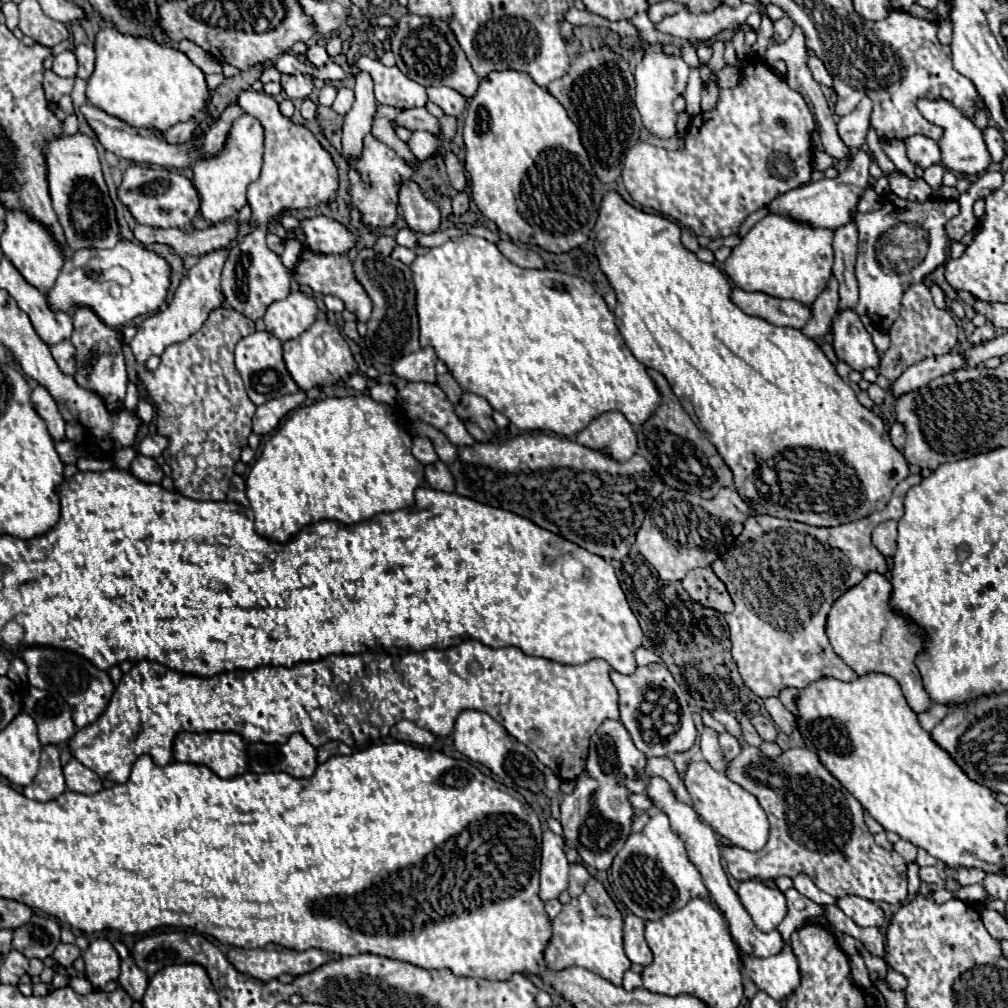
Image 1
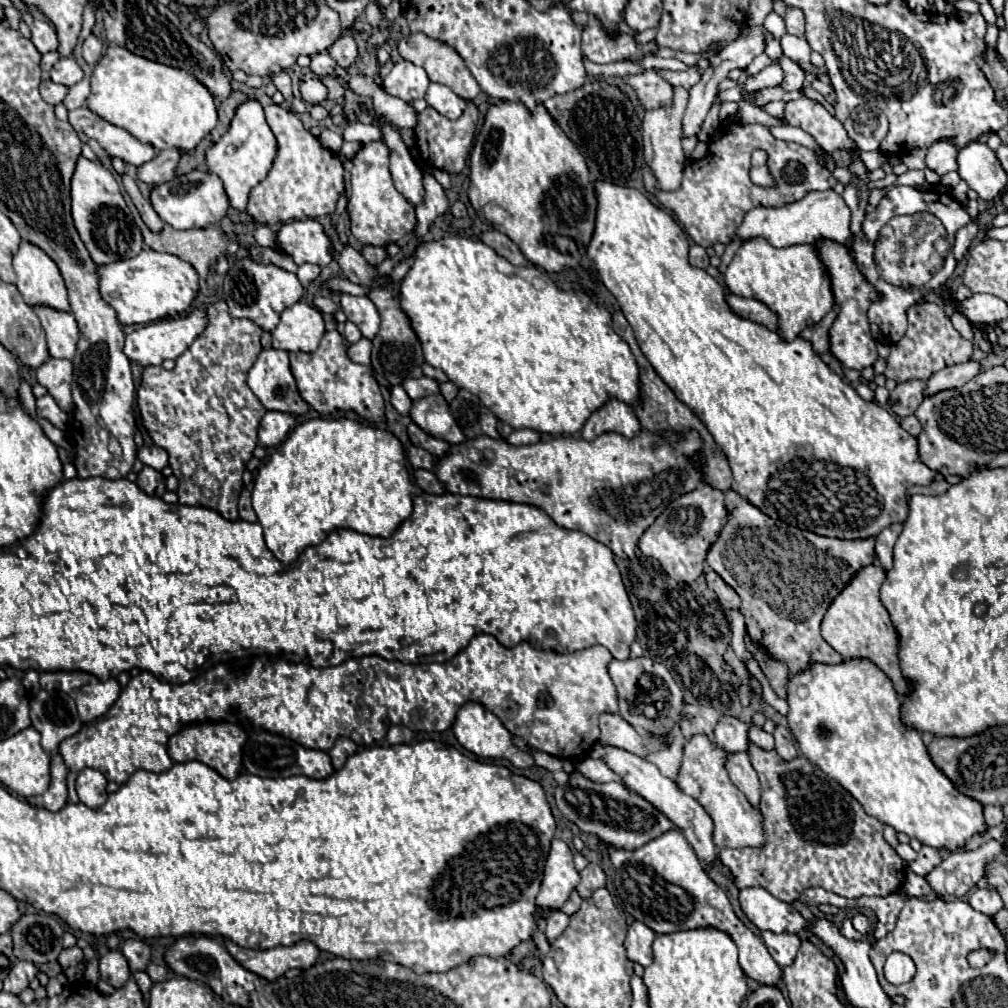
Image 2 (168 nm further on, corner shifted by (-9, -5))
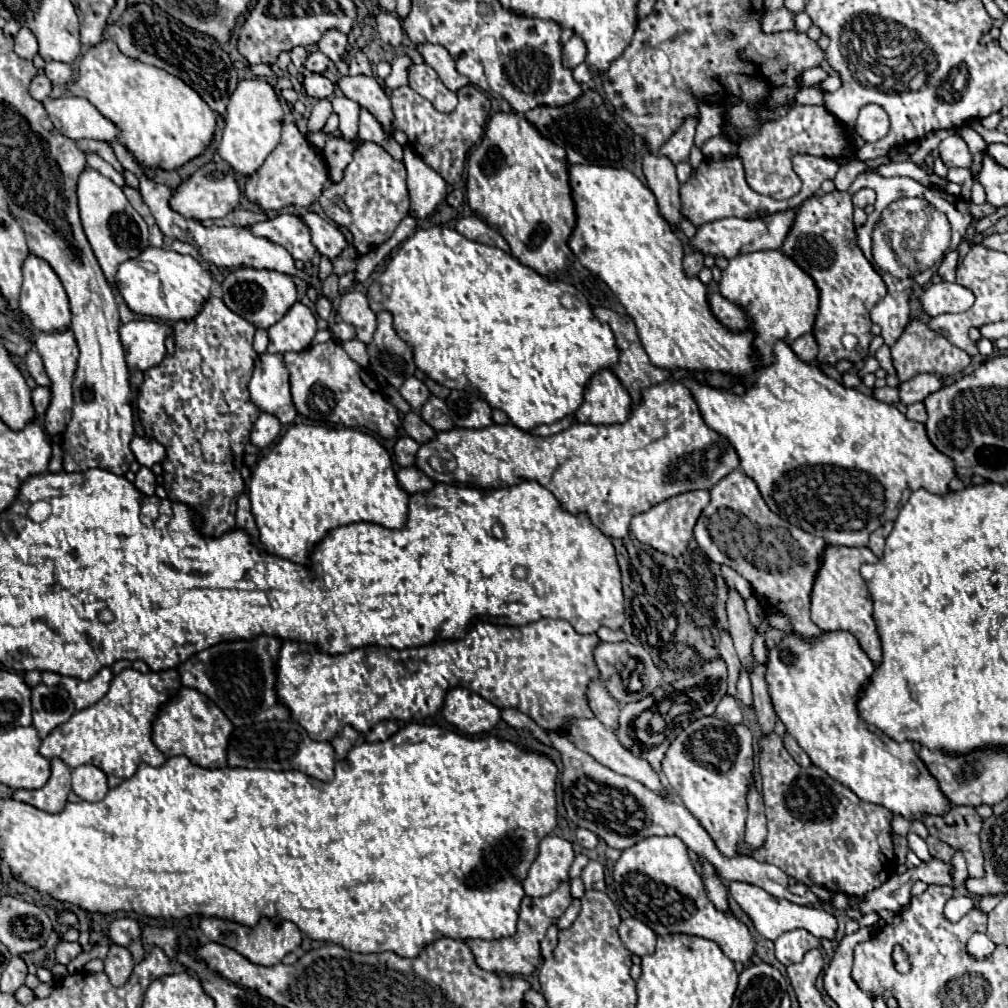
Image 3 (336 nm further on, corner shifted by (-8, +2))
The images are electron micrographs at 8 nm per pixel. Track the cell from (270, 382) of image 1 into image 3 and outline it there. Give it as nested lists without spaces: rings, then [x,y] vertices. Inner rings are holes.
[[[263,353],[257,359],[251,383],[251,401],[261,413],[269,413],[281,421],[281,425],[291,425],[297,411],[289,393],[289,371],[281,355]]]

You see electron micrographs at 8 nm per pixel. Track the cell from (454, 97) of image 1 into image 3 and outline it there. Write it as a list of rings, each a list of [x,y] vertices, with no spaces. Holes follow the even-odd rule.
[[[427,63],[409,67],[409,87],[415,89],[421,97],[429,99],[441,113],[451,113],[457,107],[457,95],[441,83],[435,69]]]

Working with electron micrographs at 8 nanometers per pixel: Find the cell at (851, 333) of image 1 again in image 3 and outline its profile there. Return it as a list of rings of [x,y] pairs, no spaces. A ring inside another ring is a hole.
[[[831,191],[831,193],[823,193],[823,195],[813,195],[809,199],[805,199],[795,213],[795,221],[783,241],[781,253],[787,255],[791,261],[795,261],[817,285],[819,289],[819,311],[817,311],[817,319],[815,319],[815,327],[813,327],[813,335],[815,341],[819,345],[819,355],[817,361],[819,363],[829,363],[835,365],[841,359],[847,359],[851,363],[859,363],[867,357],[869,351],[869,343],[871,343],[871,317],[869,317],[869,309],[873,309],[883,297],[885,297],[885,283],[881,279],[881,275],[873,269],[873,265],[867,261],[867,257],[863,255],[863,251],[857,245],[857,237],[855,237],[855,225],[853,225],[853,203],[851,203],[851,195],[847,191]],[[845,333],[851,333],[859,339],[857,347],[853,351],[847,351],[841,343],[841,337]]]

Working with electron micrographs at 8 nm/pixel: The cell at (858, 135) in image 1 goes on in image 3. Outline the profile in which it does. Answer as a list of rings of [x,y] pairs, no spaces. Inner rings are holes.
[[[865,105],[865,109],[861,109],[859,113],[855,131],[865,141],[879,141],[889,131],[889,117],[879,105]]]

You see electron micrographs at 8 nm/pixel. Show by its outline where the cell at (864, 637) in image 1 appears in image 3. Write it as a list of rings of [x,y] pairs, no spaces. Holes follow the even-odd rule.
[[[825,545],[821,551],[821,567],[815,573],[811,589],[811,619],[823,631],[849,631],[857,637],[861,649],[869,655],[873,663],[881,661],[881,643],[877,637],[873,621],[873,601],[867,591],[865,581],[859,575],[863,563],[875,563],[877,557],[867,547],[843,547],[843,545]]]

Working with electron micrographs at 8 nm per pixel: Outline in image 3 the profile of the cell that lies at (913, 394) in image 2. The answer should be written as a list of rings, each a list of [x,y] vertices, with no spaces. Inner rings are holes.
[[[895,387],[873,389],[871,395],[873,395],[877,401],[883,401],[883,403],[899,403],[899,389],[895,389]]]

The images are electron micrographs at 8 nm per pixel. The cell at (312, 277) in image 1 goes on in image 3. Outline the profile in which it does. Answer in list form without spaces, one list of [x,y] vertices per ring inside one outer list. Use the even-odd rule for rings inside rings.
[[[349,291],[341,297],[339,309],[337,313],[341,315],[341,319],[349,325],[355,327],[357,339],[363,341],[365,345],[373,339],[373,333],[377,329],[377,315],[369,309],[367,297],[361,291]]]

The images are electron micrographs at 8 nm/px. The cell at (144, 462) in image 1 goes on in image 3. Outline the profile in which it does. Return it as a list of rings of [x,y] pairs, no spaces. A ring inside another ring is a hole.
[[[141,467],[139,473],[135,475],[135,483],[133,483],[143,495],[153,495],[155,493],[155,477],[147,467]]]

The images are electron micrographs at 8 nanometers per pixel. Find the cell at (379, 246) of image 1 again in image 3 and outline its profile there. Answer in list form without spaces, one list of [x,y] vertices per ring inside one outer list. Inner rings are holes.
[[[347,243],[347,247],[339,253],[339,257],[331,259],[331,263],[333,263],[333,273],[335,273],[337,277],[343,277],[345,273],[353,271],[355,265],[357,265],[357,257],[359,257],[359,255],[355,253],[353,245]]]

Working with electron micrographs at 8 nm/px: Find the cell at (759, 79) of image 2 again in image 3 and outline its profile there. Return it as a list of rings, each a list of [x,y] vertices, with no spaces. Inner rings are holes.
[[[814,67],[803,71],[801,78],[805,87],[813,87],[819,85],[821,81],[826,79],[828,74],[821,67]]]

